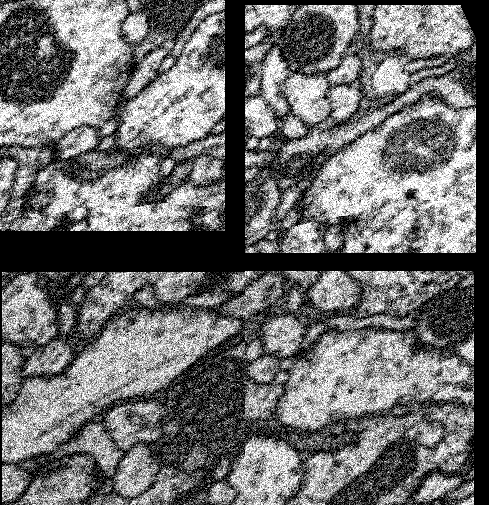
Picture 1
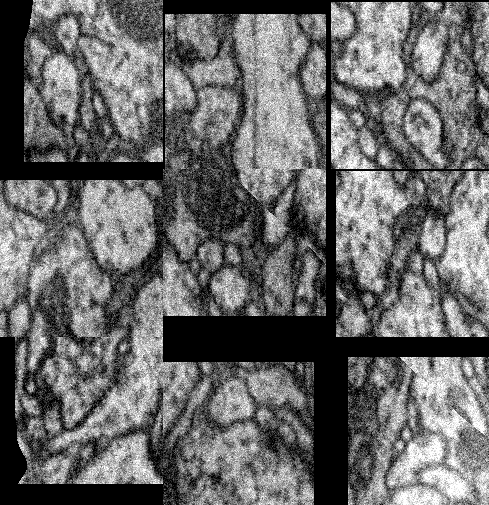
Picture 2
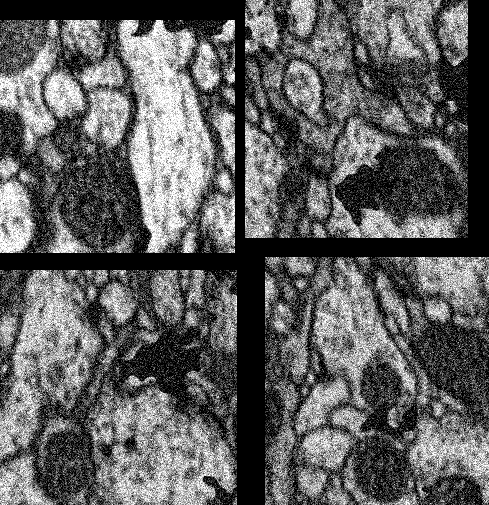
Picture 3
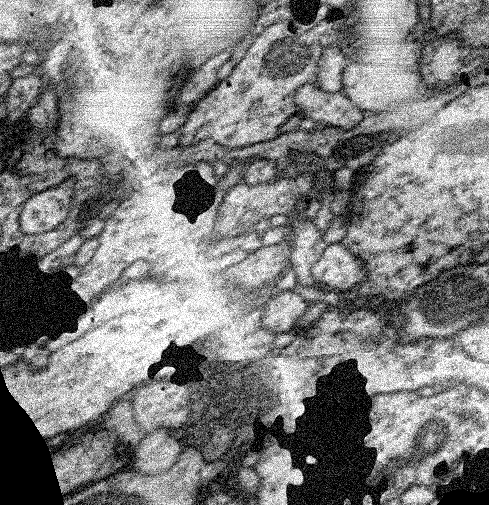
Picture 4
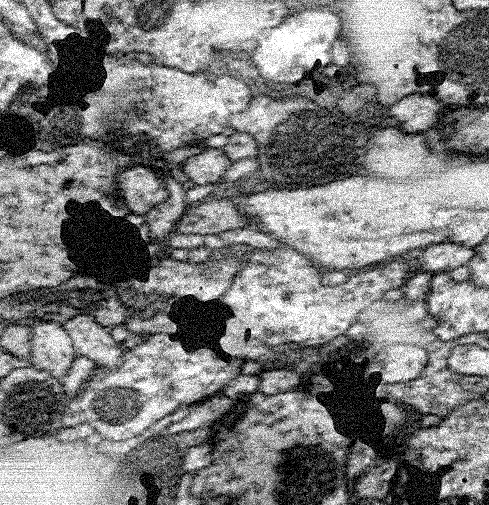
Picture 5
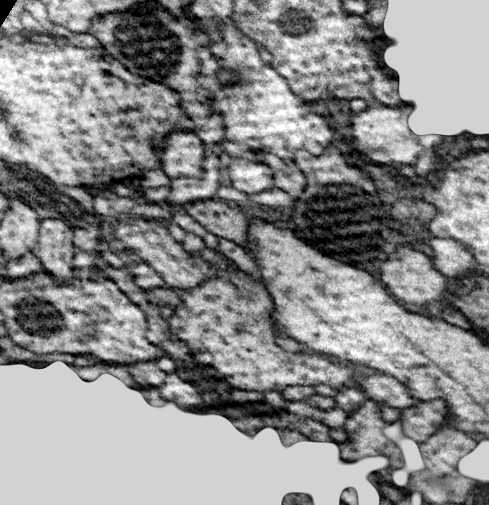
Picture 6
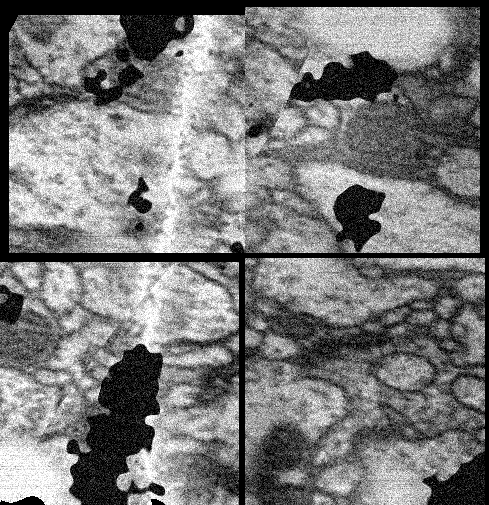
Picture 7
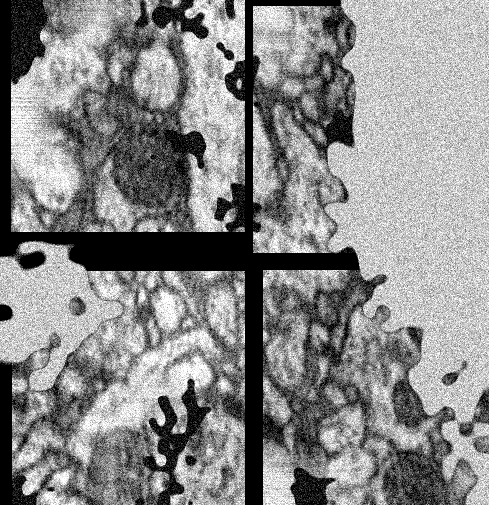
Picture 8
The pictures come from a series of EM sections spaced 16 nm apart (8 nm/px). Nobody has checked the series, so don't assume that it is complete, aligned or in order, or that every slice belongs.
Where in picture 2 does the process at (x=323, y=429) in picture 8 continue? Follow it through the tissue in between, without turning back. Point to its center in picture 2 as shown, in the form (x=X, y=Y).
(x=424, y=450)

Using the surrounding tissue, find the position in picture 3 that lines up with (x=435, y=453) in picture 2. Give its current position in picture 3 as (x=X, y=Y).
(x=341, y=394)

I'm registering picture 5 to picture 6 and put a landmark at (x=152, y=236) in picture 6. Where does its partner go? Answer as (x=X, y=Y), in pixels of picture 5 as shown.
(x=162, y=272)

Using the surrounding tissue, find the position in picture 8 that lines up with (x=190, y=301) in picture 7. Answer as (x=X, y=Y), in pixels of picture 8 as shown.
(x=372, y=341)

